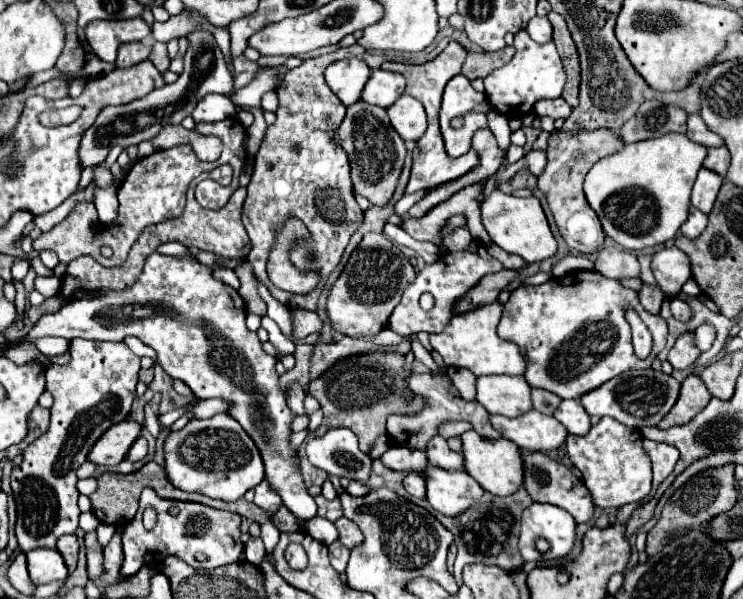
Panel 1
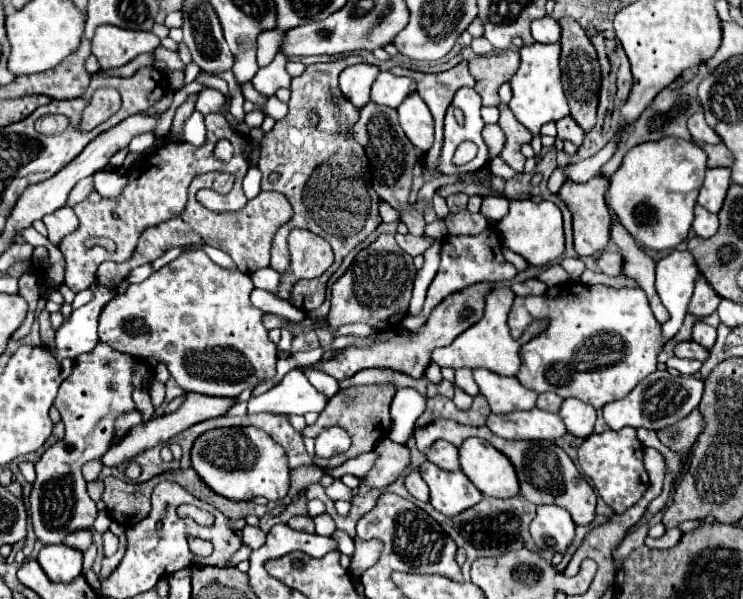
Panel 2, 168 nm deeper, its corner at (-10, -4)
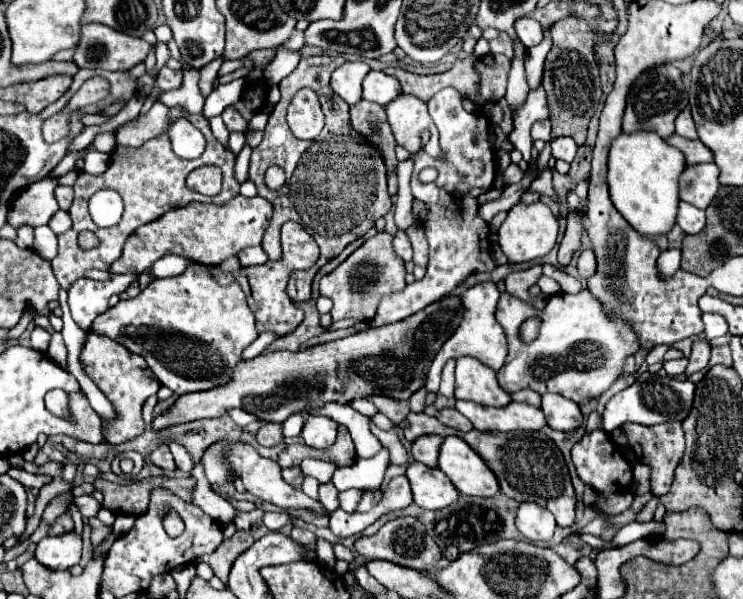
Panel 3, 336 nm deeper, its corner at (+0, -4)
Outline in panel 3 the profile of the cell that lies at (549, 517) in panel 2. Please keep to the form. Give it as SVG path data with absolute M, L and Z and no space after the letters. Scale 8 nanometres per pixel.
M520 504L518 516L516 516L516 528L526 536L530 542L540 540L552 540L556 530L556 520L552 512L542 508L540 504Z

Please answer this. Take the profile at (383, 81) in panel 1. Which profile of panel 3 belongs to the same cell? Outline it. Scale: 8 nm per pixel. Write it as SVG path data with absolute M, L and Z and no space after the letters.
M368 72L364 78L364 100L386 106L400 94L400 82L384 72Z

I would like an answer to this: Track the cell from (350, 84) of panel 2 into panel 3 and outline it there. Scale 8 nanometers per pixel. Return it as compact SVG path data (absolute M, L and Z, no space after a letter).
M344 62L330 80L332 90L350 106L362 100L362 80L370 72L366 62Z

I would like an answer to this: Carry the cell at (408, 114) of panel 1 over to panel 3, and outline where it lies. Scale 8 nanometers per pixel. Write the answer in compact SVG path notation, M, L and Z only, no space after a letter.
M400 94L388 104L386 112L394 138L400 146L404 146L408 152L418 152L424 148L432 156L440 154L438 130L420 98L412 94Z

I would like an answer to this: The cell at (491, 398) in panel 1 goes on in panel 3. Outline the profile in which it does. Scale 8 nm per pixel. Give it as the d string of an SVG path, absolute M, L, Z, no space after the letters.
M468 356L456 360L456 398L496 408L512 402L510 394L500 388L496 372Z

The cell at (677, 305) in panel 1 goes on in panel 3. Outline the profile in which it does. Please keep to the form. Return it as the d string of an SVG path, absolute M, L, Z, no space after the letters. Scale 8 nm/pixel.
M700 338L692 344L692 354L690 354L690 364L686 368L686 376L690 376L692 372L698 372L702 368L706 368L708 360L710 360L710 342L706 338Z

